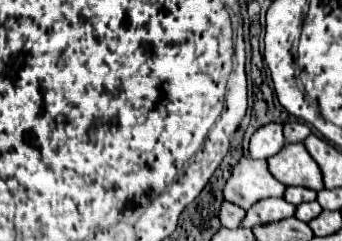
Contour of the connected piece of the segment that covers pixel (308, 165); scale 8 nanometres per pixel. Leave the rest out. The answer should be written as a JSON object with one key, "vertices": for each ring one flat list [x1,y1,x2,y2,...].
{"vertices":[[286,143,278,155,268,159,268,171,284,185,300,185,314,191,324,187,322,173,304,143]]}

